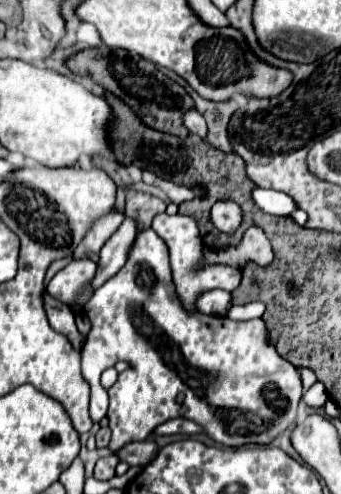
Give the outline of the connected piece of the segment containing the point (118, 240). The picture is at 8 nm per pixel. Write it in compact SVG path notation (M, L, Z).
M124 219L124 223L118 227L118 231L100 249L100 259L96 263L98 269L96 269L94 279L90 281L90 287L94 291L102 283L106 283L106 279L114 277L116 271L126 263L126 257L134 243L134 237L136 237L136 221Z

